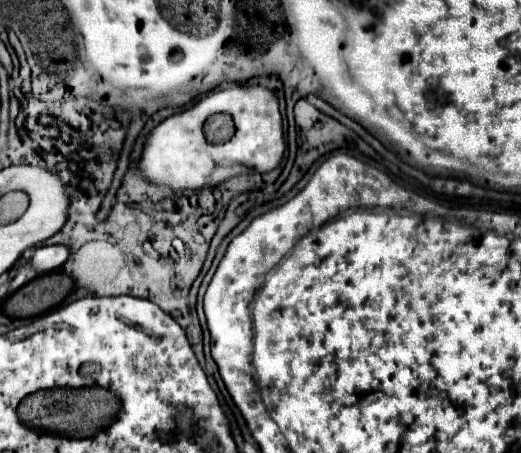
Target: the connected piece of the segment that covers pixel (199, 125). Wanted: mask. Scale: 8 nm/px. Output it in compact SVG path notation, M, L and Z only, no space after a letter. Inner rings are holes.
M231 84L229 88L205 94L191 108L169 116L153 128L139 168L147 180L153 180L153 184L165 184L169 188L203 188L227 180L231 168L253 168L257 172L273 170L279 166L283 152L283 118L277 96L265 86ZM217 112L231 114L235 134L227 142L209 144L203 136L203 122Z

